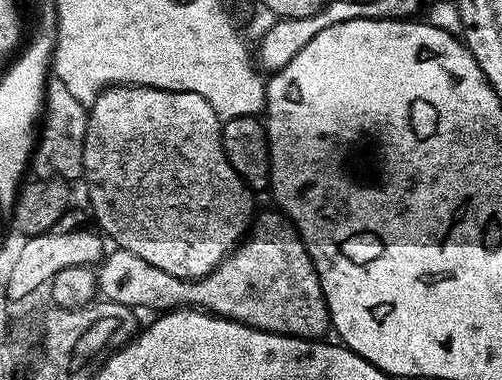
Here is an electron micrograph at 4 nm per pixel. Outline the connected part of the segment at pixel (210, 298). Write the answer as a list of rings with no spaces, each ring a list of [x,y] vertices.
[[[272,210],[262,215],[260,212],[254,218],[247,237],[214,271],[198,279],[171,277],[171,273],[163,273],[163,269],[155,269],[155,265],[147,265],[143,257],[135,257],[135,253],[110,250],[95,267],[100,298],[142,312],[200,309],[271,333],[300,339],[321,339],[331,324],[317,270],[303,241],[297,236],[297,228],[280,210]]]

